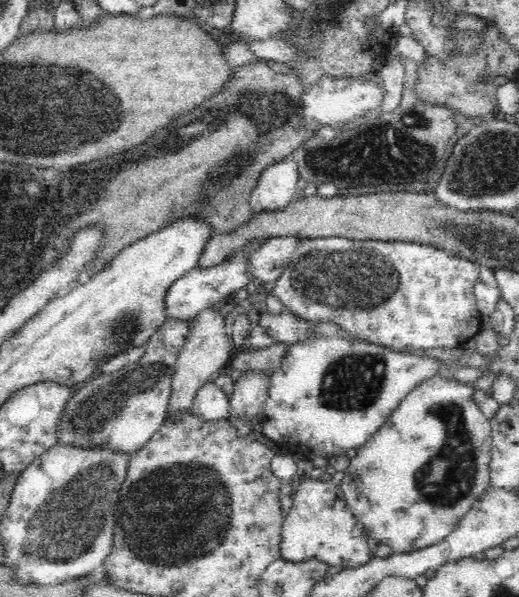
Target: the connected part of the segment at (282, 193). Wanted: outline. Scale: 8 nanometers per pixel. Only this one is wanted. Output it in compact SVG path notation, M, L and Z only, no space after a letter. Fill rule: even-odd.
M292 153L266 166L252 190L250 207L253 213L285 208L298 193L298 164Z

